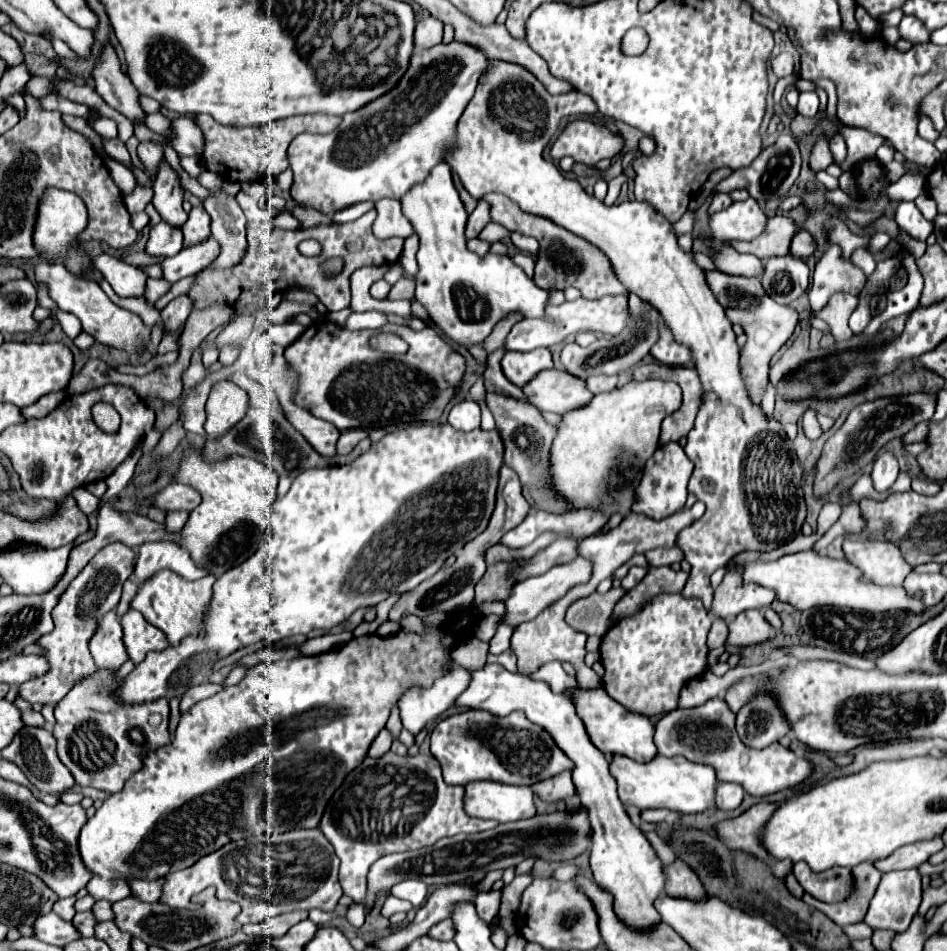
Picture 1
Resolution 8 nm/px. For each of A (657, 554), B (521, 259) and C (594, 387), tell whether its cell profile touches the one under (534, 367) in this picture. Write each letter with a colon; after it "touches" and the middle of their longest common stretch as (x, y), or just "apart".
A: apart
B: apart
C: apart

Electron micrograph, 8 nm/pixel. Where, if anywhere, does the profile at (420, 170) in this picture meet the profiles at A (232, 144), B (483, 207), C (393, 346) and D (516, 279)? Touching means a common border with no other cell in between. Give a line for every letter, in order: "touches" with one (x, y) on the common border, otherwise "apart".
A: touches (308, 132)
B: apart
C: apart
D: touches (423, 179)

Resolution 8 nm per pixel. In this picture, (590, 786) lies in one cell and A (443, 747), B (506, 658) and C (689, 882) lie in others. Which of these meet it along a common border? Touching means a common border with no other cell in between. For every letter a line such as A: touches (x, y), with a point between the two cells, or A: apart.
A: touches (531, 722)
B: touches (504, 667)
C: touches (666, 880)

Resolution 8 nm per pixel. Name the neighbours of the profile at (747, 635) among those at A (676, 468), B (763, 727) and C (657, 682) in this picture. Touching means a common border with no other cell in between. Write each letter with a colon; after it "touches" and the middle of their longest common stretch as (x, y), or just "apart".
A: apart
B: apart
C: apart

